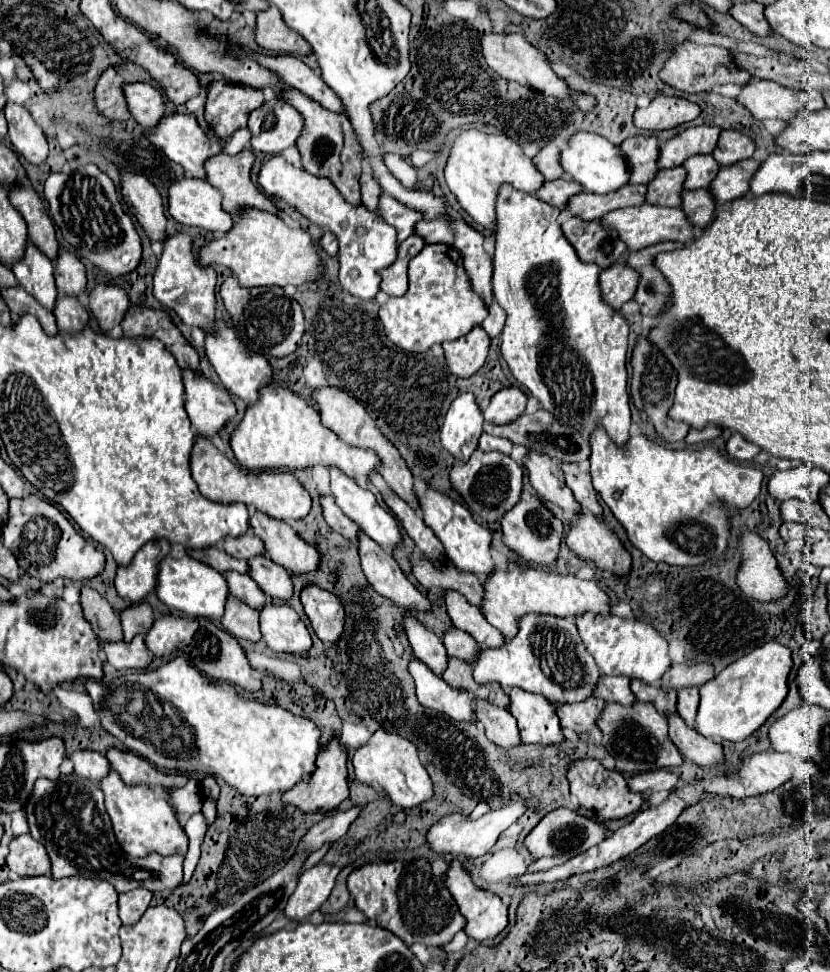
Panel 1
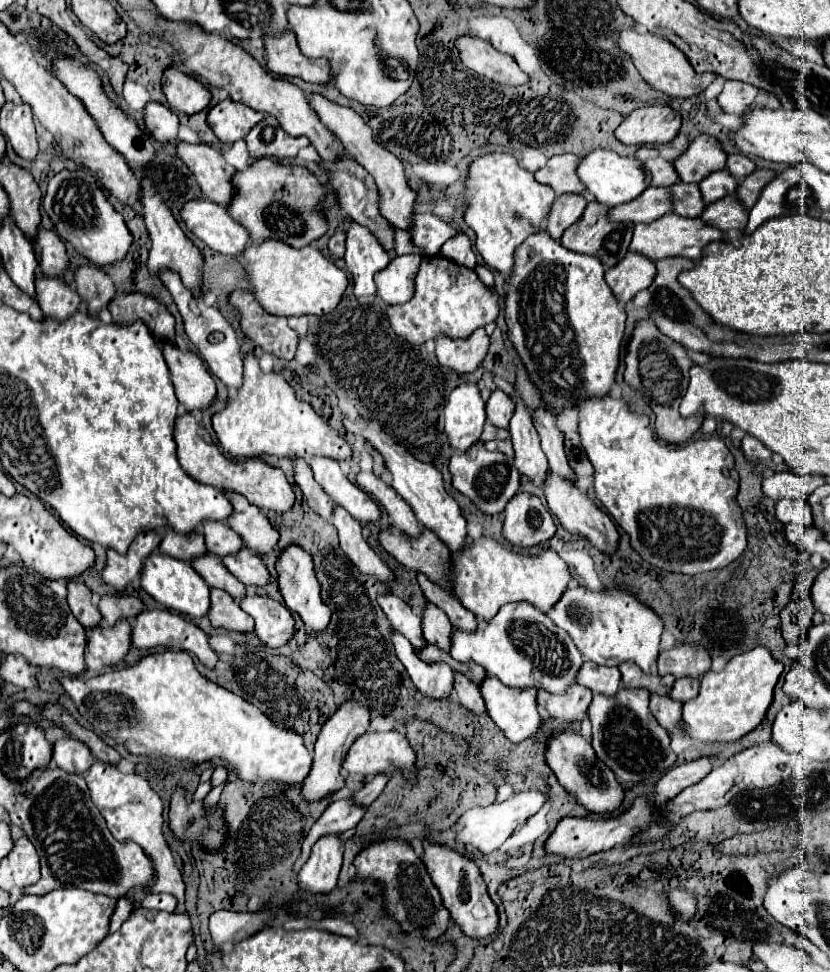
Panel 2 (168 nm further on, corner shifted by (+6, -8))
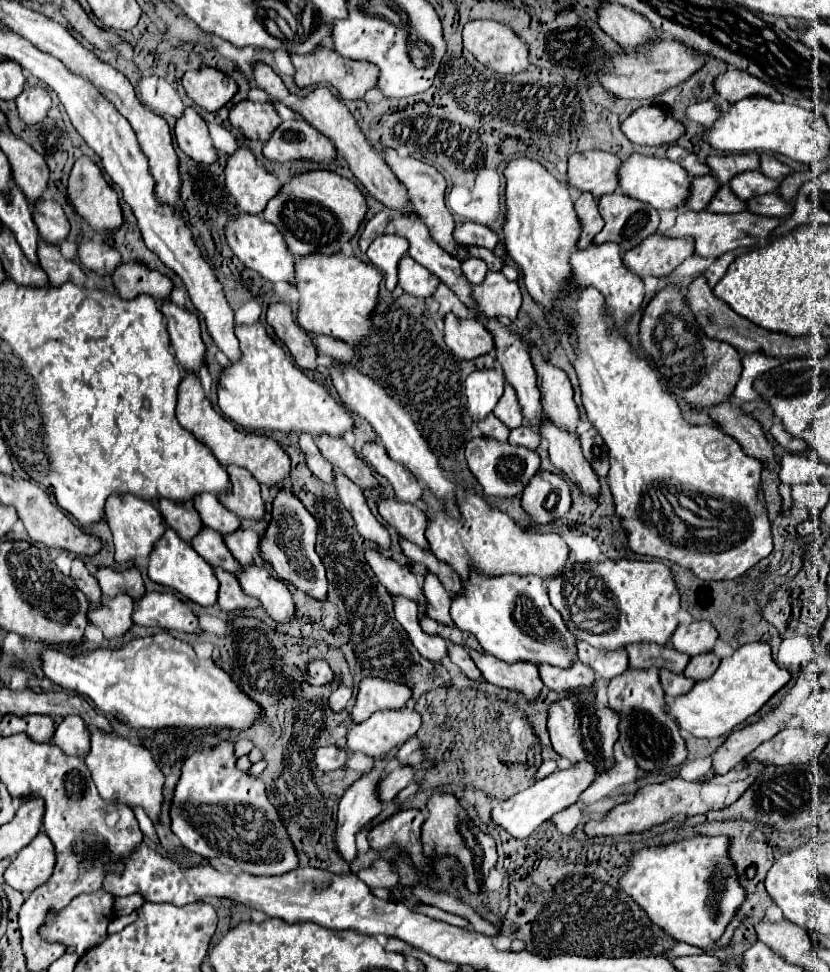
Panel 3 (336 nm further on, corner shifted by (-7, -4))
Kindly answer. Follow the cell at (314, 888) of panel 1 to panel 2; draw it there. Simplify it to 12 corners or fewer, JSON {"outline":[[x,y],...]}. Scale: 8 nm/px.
{"outline":[[339,834],[321,836],[299,872],[305,892],[331,892],[343,860]]}

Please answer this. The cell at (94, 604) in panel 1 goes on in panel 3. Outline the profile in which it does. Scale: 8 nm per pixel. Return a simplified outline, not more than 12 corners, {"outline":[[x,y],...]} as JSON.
{"outline":[[74,558],[72,578],[92,604],[102,606],[102,592],[84,562]]}

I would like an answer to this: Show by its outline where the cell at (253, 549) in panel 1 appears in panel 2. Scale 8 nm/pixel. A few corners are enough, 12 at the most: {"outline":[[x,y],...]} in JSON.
{"outline":[[203,522],[207,550],[223,558],[243,548],[225,522]]}

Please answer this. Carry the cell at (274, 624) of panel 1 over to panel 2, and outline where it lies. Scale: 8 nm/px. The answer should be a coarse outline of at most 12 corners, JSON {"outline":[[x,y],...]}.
{"outline":[[247,594],[239,606],[253,616],[269,648],[293,640],[291,612],[269,596]]}

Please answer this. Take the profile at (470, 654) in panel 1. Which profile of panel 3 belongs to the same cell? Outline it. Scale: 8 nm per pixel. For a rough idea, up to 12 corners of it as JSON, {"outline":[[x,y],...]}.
{"outline":[[434,574],[424,580],[428,616],[444,626],[450,618],[452,596]]}

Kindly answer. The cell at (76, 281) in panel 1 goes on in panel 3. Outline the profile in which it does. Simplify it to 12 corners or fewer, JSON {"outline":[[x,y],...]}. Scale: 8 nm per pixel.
{"outline":[[38,200],[32,208],[40,238],[60,244],[70,224],[52,200]]}

